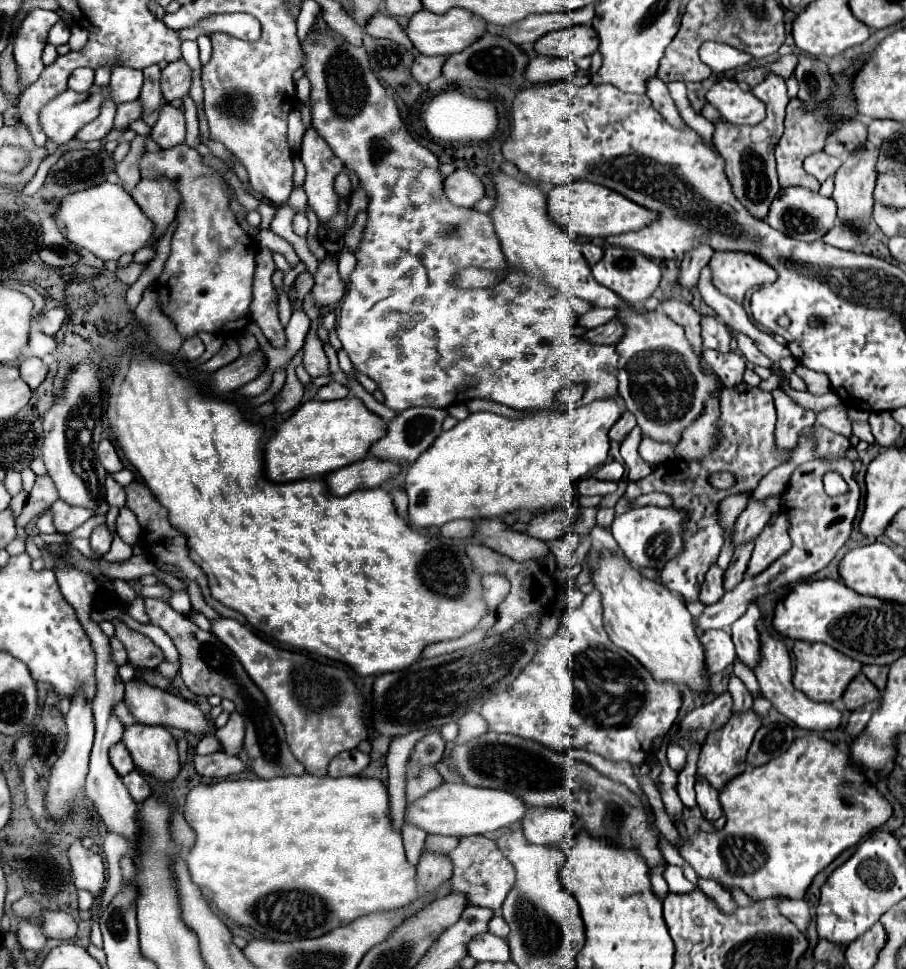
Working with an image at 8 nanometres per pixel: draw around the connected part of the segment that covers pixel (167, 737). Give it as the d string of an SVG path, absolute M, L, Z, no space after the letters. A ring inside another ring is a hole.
M133 724L125 728L121 742L143 774L159 782L173 782L179 776L181 762L177 756L177 742L165 726Z

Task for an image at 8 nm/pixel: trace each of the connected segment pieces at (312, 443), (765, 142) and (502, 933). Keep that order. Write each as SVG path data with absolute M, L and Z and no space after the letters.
M357 396L335 402L309 400L293 416L281 422L275 436L263 446L265 478L269 482L295 482L303 478L323 478L325 474L353 464L367 456L369 446L387 434L387 424L373 414Z
M771 72L771 76L765 76L765 80L757 86L757 96L767 104L767 118L757 126L735 126L727 120L719 120L715 122L713 144L725 160L725 174L731 180L735 198L751 212L751 216L757 216L757 220L765 220L769 204L781 190L775 174L773 150L783 134L785 106L789 102L785 80L781 76L775 76L775 72Z
M501 914L493 916L493 920L489 922L489 932L493 932L493 934L499 936L499 938L507 938L507 934L509 934L509 926L507 926L507 922L503 920Z

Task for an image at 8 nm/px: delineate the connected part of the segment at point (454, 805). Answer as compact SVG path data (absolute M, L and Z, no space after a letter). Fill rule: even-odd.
M443 784L441 788L425 794L415 800L407 808L407 820L427 834L443 834L443 836L471 836L471 834L487 834L499 828L507 828L515 822L521 822L527 814L527 804L519 800L513 792L503 792L495 788L475 788L469 784Z

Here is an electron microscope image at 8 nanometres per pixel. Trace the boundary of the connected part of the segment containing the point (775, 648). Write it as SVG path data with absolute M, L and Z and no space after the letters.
M759 624L759 632L761 632L761 662L755 668L755 676L757 676L759 684L761 684L763 696L773 704L773 708L779 714L783 714L785 718L795 722L799 728L813 730L813 732L835 732L841 726L843 712L835 704L819 704L815 700L809 700L803 692L795 690L791 686L791 676L793 676L791 656L787 652L783 640L773 638L771 634L767 634L761 624Z

